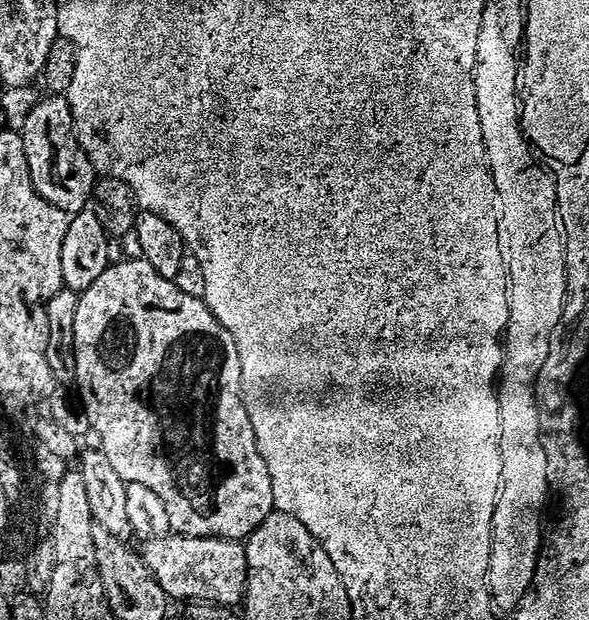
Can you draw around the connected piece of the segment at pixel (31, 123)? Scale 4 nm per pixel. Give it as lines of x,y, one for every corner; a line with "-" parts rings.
62,93
40,97
25,116
21,131
25,144
25,160
29,164
29,176
33,186
49,204
61,208
70,216
88,209
95,193
97,175
85,148
77,140
73,112

